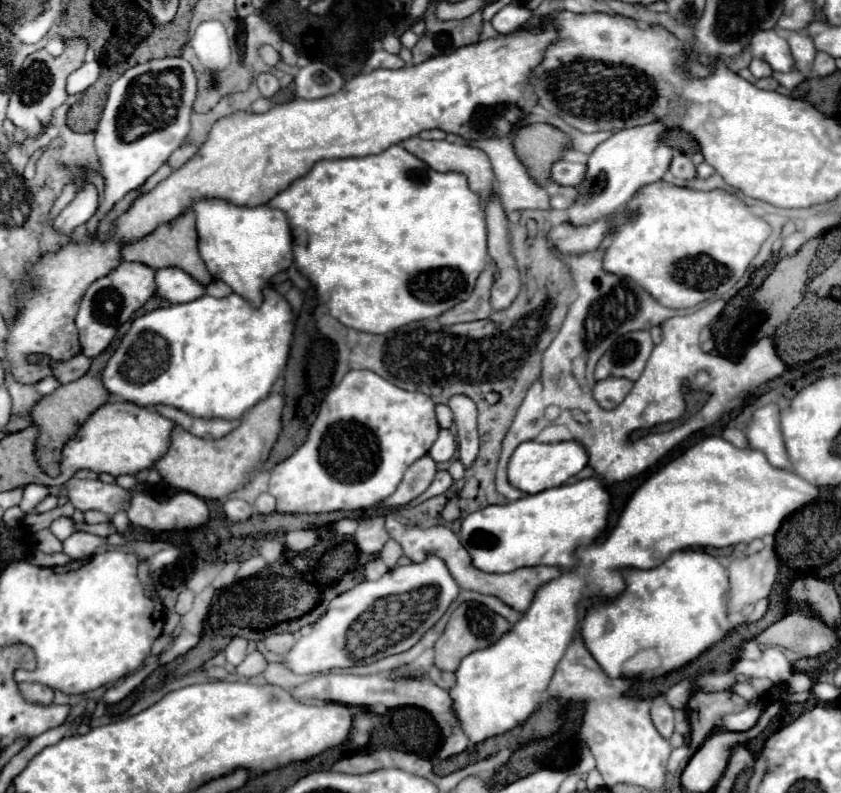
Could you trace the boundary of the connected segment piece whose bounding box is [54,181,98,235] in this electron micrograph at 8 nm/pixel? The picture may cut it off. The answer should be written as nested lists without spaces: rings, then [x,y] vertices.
[[[84,181],[76,197],[66,205],[66,209],[54,219],[54,227],[60,233],[72,233],[74,227],[86,223],[98,209],[98,189],[94,183]]]

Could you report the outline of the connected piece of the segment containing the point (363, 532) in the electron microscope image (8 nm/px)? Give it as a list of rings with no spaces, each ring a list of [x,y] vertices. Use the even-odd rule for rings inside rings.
[[[376,515],[376,517],[366,517],[360,521],[360,527],[354,535],[356,545],[362,553],[380,553],[380,549],[384,547],[384,543],[390,539],[384,527],[386,517],[384,515]]]

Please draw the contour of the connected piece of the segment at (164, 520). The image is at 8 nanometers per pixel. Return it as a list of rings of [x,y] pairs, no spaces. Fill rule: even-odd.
[[[186,491],[176,493],[168,501],[156,501],[150,495],[134,495],[128,509],[134,525],[152,531],[170,531],[184,527],[200,527],[208,521],[208,507],[196,495]]]

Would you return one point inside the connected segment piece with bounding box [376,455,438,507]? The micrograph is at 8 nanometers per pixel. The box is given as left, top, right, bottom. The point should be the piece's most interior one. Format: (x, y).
(419, 476)

